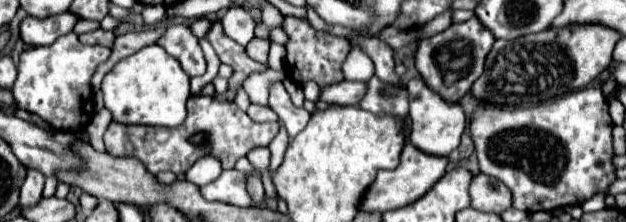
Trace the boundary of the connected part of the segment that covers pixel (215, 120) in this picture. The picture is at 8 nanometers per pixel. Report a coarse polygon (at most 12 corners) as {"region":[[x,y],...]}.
{"region":[[190,97],[174,129],[110,123],[108,153],[150,173],[186,173],[202,155],[232,169],[278,123],[232,101]]}

